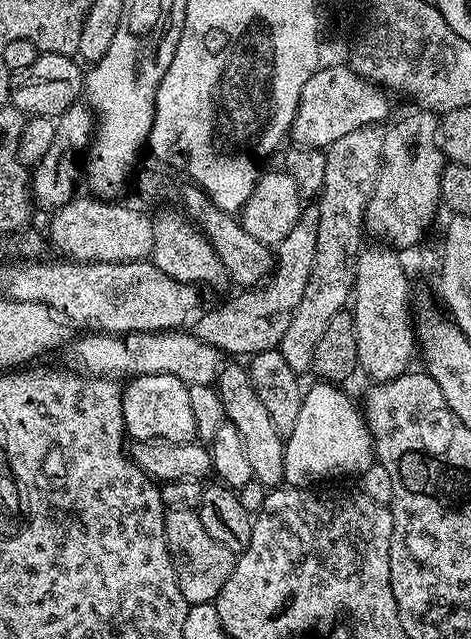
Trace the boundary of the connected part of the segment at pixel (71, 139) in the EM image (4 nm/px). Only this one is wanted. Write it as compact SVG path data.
M77 101L55 118L53 143L48 147L48 153L42 160L33 164L30 177L30 194L33 202L38 203L46 210L53 212L66 202L71 200L76 193L76 177L80 175L80 169L76 167L76 155L74 149L85 150L93 139L96 131L96 120L93 111L82 101Z

